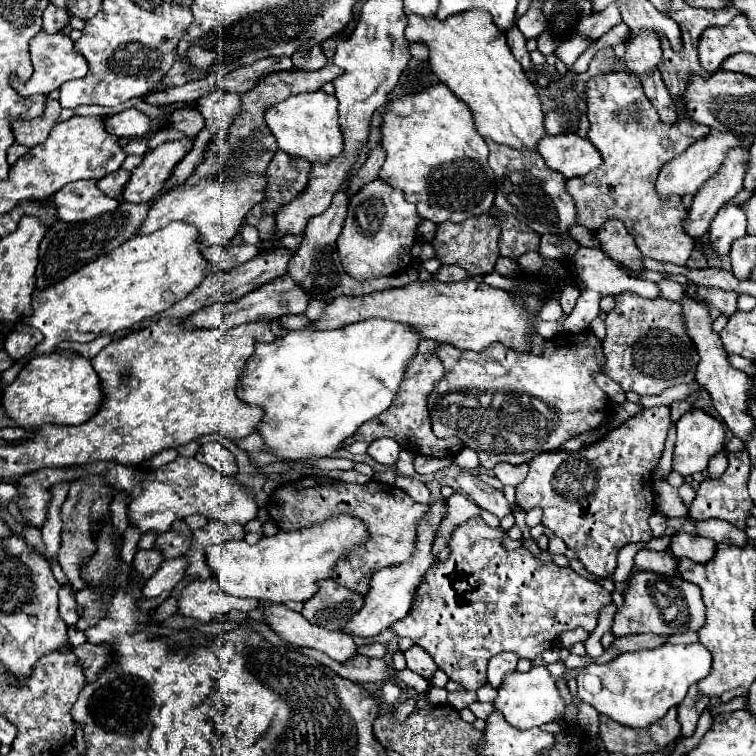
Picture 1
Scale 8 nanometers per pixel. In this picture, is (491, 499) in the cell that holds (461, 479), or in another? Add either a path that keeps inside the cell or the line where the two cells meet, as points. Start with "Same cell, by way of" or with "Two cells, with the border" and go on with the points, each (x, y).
Same cell, by way of (490, 500)

